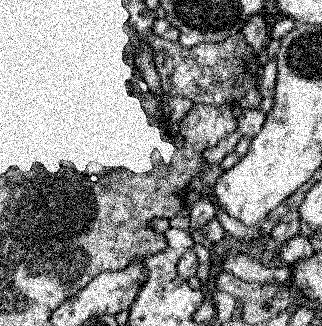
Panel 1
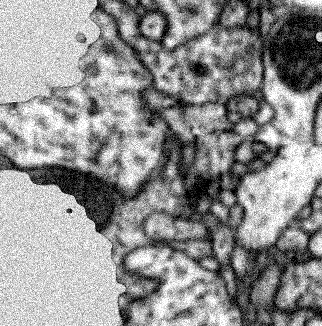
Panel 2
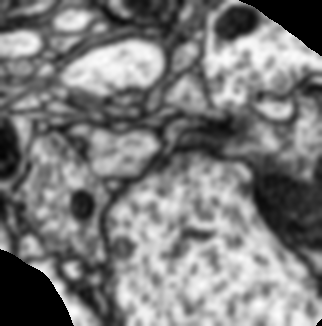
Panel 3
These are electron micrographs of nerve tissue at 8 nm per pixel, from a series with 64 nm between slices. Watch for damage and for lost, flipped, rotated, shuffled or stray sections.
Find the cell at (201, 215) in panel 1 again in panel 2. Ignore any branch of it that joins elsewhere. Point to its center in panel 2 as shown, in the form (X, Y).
(223, 243)

